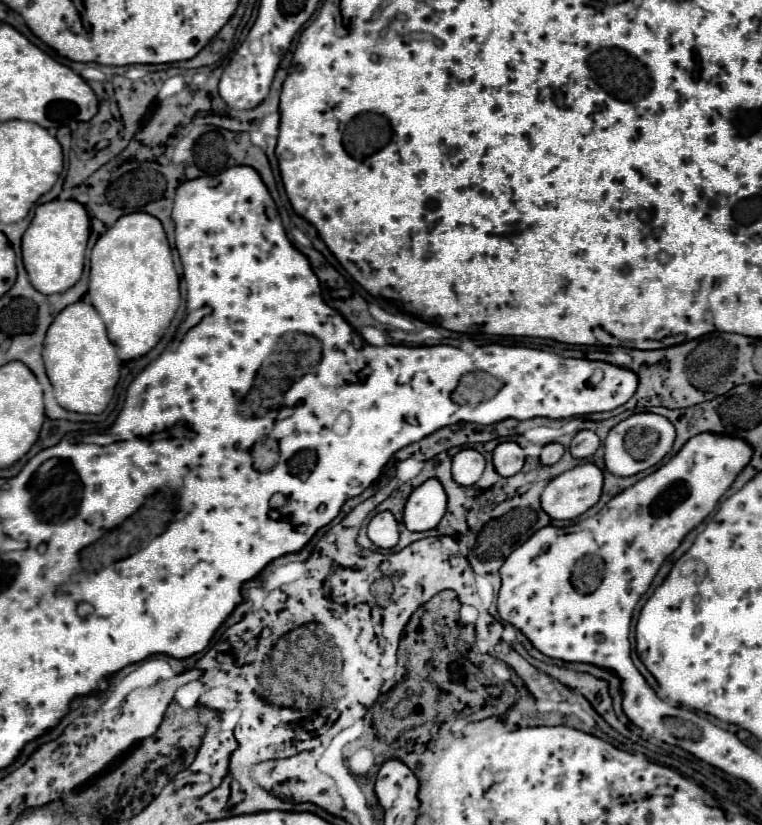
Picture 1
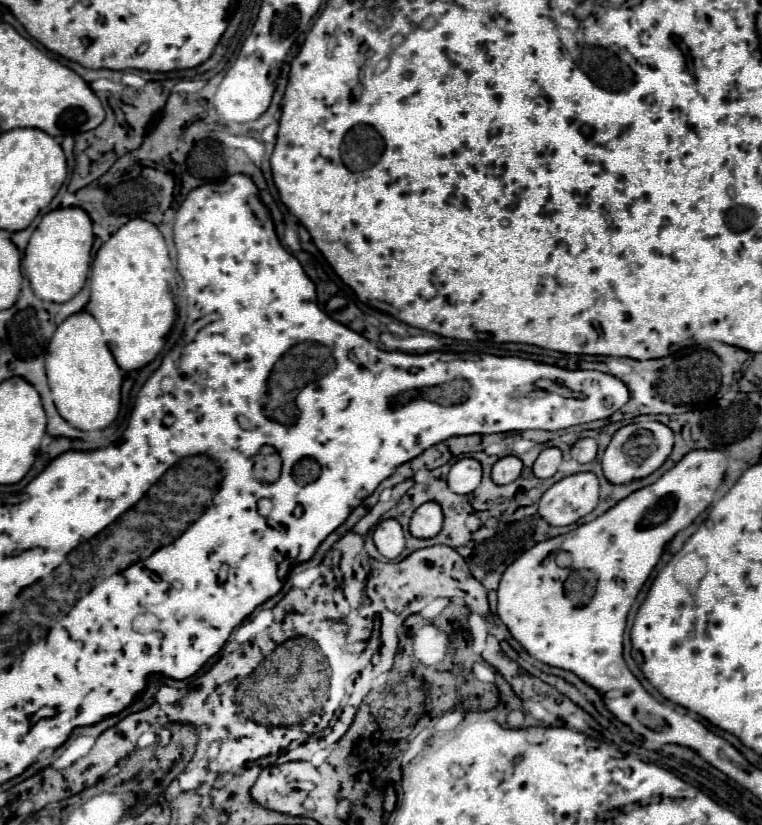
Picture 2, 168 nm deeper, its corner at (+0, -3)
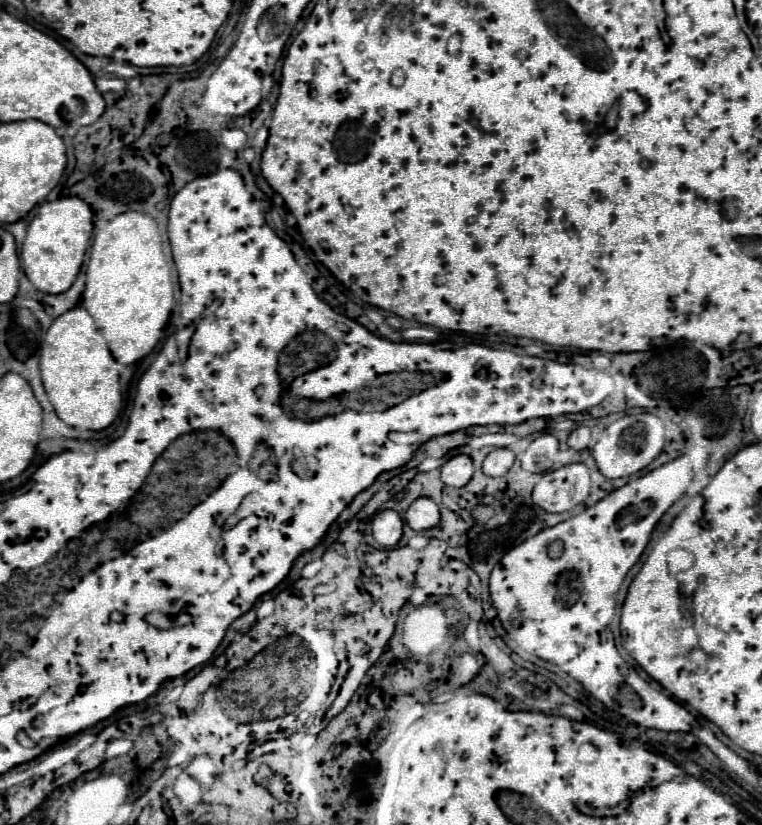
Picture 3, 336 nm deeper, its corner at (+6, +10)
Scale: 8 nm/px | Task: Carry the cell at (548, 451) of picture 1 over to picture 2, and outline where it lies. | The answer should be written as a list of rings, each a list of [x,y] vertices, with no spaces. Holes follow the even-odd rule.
[[[545,448],[533,464],[533,474],[537,478],[551,478],[561,464],[561,450],[559,448]]]

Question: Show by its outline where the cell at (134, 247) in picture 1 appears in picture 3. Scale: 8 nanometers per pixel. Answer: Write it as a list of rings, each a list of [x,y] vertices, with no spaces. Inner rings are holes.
[[[139,211],[115,215],[97,229],[86,263],[80,271],[85,275],[81,305],[95,319],[111,353],[121,363],[145,357],[164,338],[164,328],[175,305],[157,221]]]

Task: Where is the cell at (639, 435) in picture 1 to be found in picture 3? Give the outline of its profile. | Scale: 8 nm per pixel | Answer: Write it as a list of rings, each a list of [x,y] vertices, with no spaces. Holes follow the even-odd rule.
[[[641,411],[641,413],[629,413],[623,415],[621,419],[613,421],[599,437],[595,449],[593,449],[593,457],[597,461],[599,471],[609,477],[625,477],[625,475],[633,475],[637,471],[641,471],[645,465],[649,465],[663,449],[663,441],[665,441],[665,423],[649,413],[649,411]]]

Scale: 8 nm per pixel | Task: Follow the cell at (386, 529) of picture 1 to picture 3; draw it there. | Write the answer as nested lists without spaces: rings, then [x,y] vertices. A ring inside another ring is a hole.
[[[379,509],[373,515],[371,521],[371,529],[373,529],[373,537],[379,545],[383,547],[393,547],[397,545],[397,541],[401,539],[403,533],[403,523],[397,515],[397,511],[393,509]]]

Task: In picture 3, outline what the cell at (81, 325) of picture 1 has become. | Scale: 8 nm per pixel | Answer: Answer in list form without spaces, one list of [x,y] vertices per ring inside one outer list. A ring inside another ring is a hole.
[[[79,304],[53,319],[41,347],[41,377],[57,415],[65,423],[81,430],[107,428],[122,408],[120,373],[121,363],[111,355],[85,307]]]

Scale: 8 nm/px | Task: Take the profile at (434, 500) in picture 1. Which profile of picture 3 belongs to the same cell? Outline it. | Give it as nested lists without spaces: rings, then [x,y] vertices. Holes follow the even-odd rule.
[[[427,495],[417,497],[417,499],[409,505],[409,509],[407,509],[407,513],[405,513],[407,523],[409,523],[415,531],[435,527],[435,525],[439,523],[439,517],[441,517],[441,515],[439,515],[437,503],[435,503],[431,497],[427,497]]]

